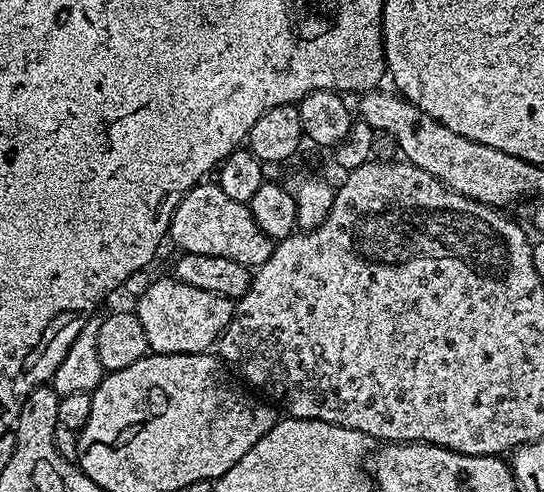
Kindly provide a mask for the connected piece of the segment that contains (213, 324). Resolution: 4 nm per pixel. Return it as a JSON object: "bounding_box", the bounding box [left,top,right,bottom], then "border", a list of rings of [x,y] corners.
{"bounding_box":[137,277,234,355],"border":[[[176,277],[157,279],[137,299],[137,323],[143,325],[150,352],[158,355],[196,355],[210,350],[231,321],[234,300],[195,289]]]}

